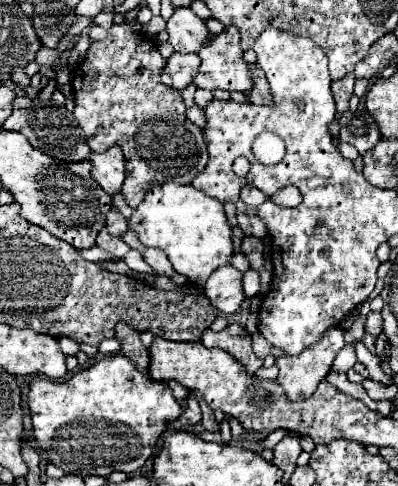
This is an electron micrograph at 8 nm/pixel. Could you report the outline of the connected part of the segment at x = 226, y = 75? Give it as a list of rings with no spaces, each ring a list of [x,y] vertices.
[[[226,27],[222,33],[210,37],[198,51],[202,63],[194,75],[196,87],[226,89],[246,93],[252,85],[248,65],[242,59],[240,31]]]

